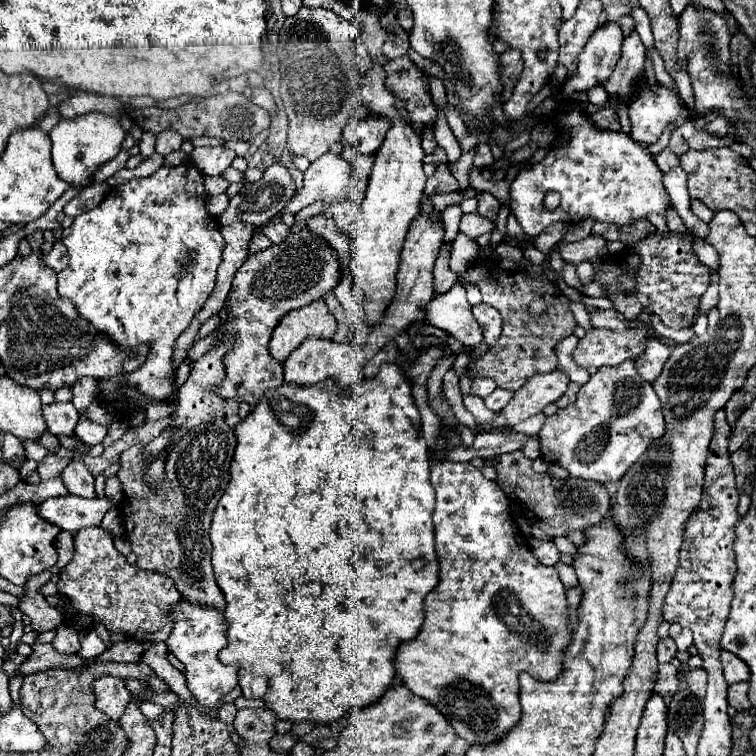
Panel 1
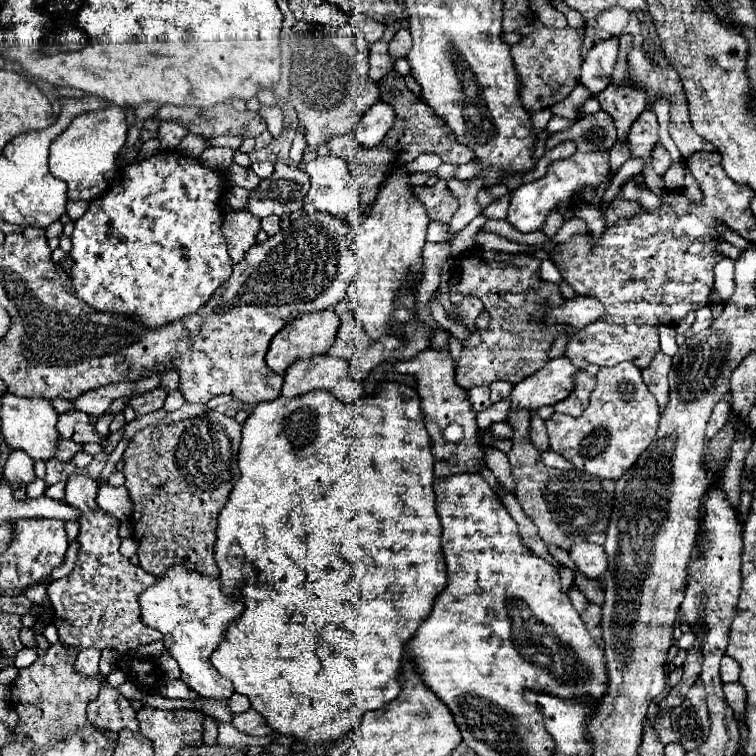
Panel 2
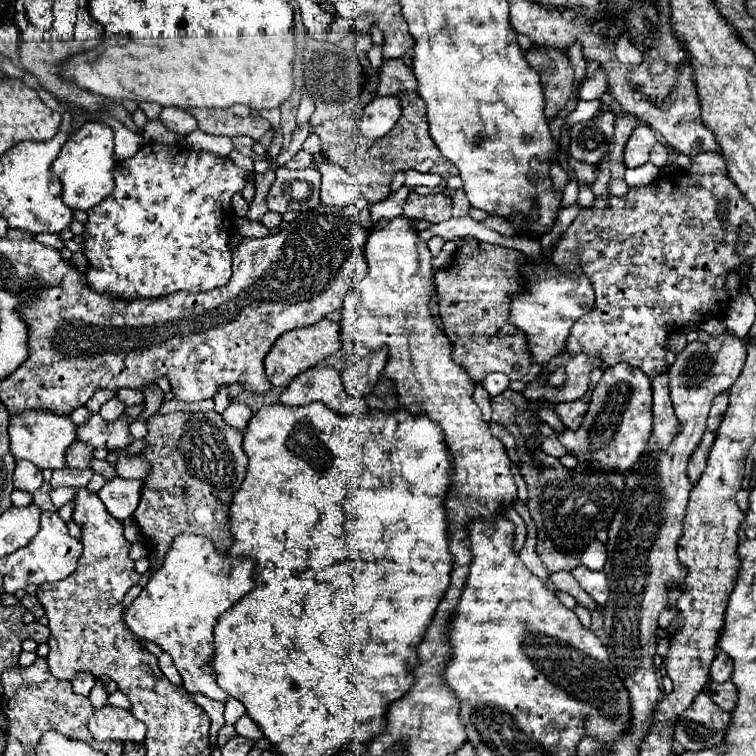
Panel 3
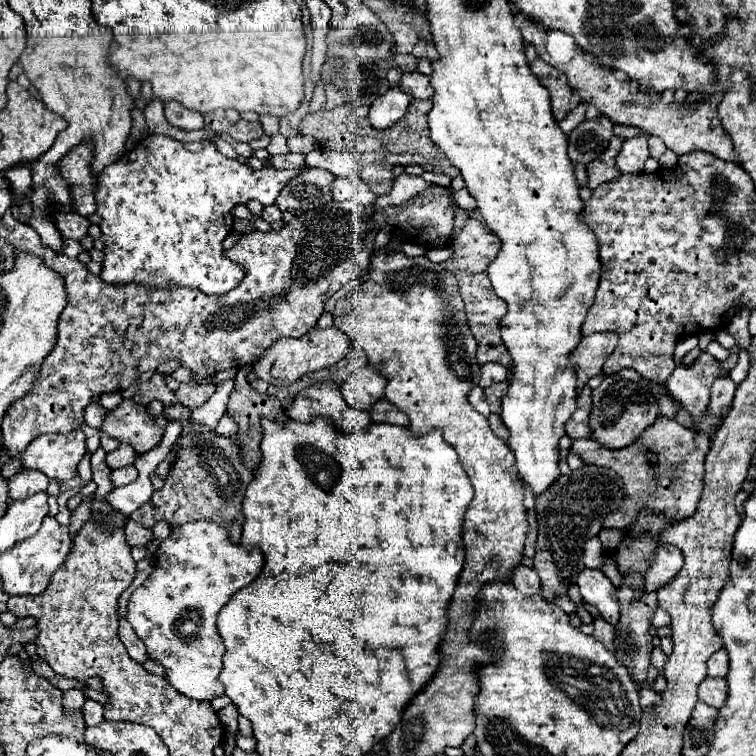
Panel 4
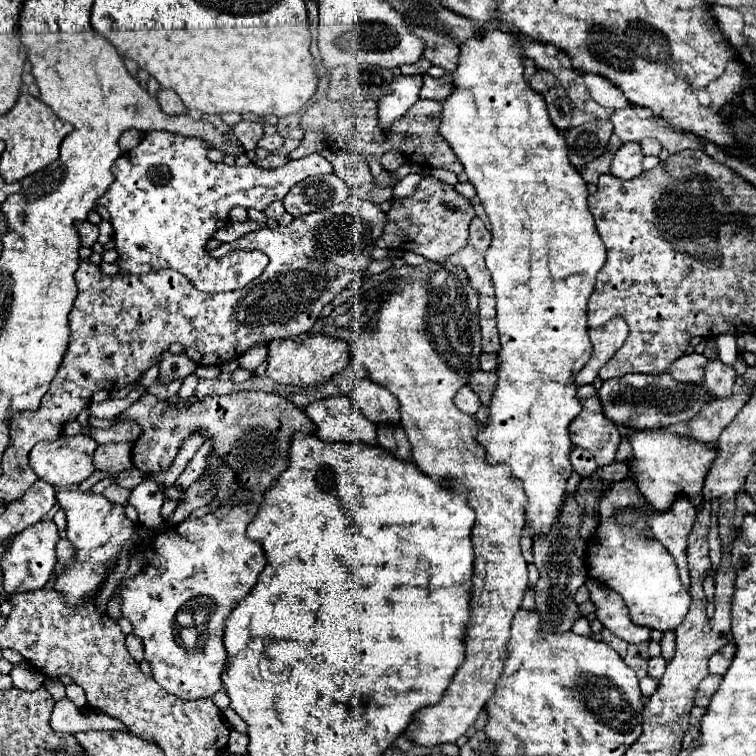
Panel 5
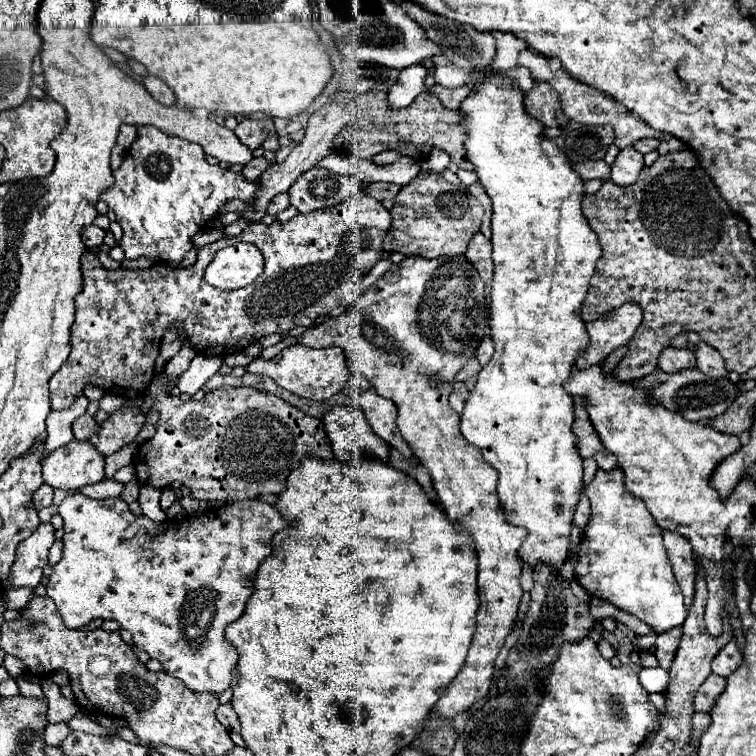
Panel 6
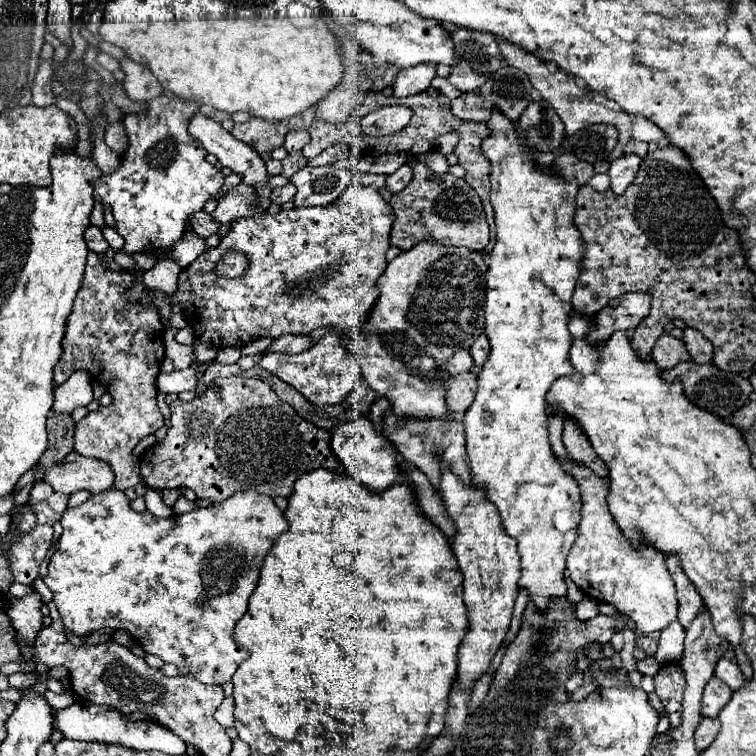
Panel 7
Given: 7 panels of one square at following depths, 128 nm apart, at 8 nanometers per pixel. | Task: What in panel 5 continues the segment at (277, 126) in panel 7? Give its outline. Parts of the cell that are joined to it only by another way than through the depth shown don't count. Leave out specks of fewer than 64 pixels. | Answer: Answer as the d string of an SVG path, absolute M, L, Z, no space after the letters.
M242 120L242 122L238 122L234 126L234 136L240 140L242 148L248 152L248 150L254 150L258 140L264 136L264 128L262 128L260 122L246 122L246 120Z

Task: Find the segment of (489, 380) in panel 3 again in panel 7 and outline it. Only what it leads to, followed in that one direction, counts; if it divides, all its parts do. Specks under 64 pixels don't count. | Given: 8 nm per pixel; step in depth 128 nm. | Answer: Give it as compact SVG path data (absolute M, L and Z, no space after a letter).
M480 334L480 336L476 338L476 342L472 344L472 348L470 348L470 354L472 354L472 358L474 358L474 364L482 366L482 364L484 364L484 360L488 358L488 352L490 352L488 338L486 338L484 334Z

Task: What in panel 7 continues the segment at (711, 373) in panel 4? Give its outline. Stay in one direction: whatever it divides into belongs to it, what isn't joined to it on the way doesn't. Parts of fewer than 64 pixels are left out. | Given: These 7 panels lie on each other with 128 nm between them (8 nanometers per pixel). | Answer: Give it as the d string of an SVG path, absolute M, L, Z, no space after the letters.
M662 334L654 348L652 348L652 360L658 364L660 370L670 370L680 362L688 362L688 350L684 348L682 340L670 336L670 334Z

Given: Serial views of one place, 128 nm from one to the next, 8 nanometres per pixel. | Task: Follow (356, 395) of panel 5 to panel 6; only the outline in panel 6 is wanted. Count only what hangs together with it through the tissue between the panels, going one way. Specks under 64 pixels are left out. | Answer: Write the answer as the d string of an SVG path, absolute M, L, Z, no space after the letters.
M374 388L366 390L356 402L354 406L358 406L366 418L368 424L372 426L372 430L386 440L390 446L394 446L398 452L402 452L408 460L416 460L410 446L406 444L406 440L402 438L402 434L398 432L398 424L396 424L396 406L392 400L382 398L374 392Z

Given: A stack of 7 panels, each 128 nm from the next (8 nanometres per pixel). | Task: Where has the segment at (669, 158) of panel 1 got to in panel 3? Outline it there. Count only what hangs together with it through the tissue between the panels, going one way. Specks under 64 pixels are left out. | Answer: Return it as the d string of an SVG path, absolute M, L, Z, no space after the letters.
M656 142L656 144L652 146L652 152L650 152L650 162L656 164L658 168L662 168L662 166L666 164L666 158L668 158L668 150L666 150L666 146L660 144L660 142Z

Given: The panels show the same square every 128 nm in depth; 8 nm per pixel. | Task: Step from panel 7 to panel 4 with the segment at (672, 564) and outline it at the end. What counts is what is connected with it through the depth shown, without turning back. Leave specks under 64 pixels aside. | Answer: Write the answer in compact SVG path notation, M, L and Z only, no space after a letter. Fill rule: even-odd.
M658 418L656 424L646 428L642 436L628 448L606 450L598 446L594 440L576 440L570 452L578 454L584 460L584 464L604 466L604 468L614 470L624 480L626 494L624 494L622 506L604 518L602 528L630 528L636 522L636 516L640 514L642 508L650 508L656 514L668 516L668 522L686 520L688 516L696 512L698 500L702 494L702 474L704 474L702 464L704 464L708 448L710 448L710 438L706 434L698 436L698 432L684 428L676 420ZM648 450L656 450L658 454L656 470L646 458Z

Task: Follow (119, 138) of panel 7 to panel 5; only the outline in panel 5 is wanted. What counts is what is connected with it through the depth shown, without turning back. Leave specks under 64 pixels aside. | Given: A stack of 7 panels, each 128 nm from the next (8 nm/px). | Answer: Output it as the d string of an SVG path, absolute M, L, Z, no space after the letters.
M126 130L126 132L120 136L120 150L122 150L122 152L132 150L140 140L142 140L142 132L140 132L140 130Z

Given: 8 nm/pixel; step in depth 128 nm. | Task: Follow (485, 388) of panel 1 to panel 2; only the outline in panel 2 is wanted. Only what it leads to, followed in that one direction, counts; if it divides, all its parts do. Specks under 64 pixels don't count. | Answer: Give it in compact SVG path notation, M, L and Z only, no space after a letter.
M486 386L470 388L468 390L468 398L470 398L470 402L472 402L476 412L482 412L482 410L486 410L492 404L490 402L490 388L486 388Z

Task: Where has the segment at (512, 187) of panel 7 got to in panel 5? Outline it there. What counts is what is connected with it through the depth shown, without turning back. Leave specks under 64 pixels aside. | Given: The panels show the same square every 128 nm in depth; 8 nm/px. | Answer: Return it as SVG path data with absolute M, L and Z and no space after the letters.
M484 32L484 38L472 38L462 44L460 50L460 64L458 68L450 74L454 80L454 90L452 94L442 102L442 122L440 122L440 134L446 138L446 142L452 146L456 152L458 160L464 164L464 172L468 174L470 184L474 184L484 210L490 218L492 224L492 244L486 252L486 268L492 274L492 282L496 288L496 310L498 310L498 334L500 334L500 352L498 352L498 366L496 366L496 388L492 394L492 400L488 404L488 418L474 436L478 444L484 446L486 450L486 460L488 464L506 464L510 466L510 472L514 478L524 482L524 492L528 496L528 506L526 506L526 526L530 530L530 536L544 536L550 532L550 528L556 524L556 514L560 514L560 504L564 504L566 496L566 480L572 474L572 464L570 464L570 452L572 452L572 440L568 436L568 426L574 420L576 414L580 414L582 404L576 398L576 384L574 378L576 374L584 368L588 358L592 356L592 342L588 338L588 324L586 324L586 304L590 294L594 292L594 282L596 274L606 262L606 248L602 238L596 232L594 218L588 210L588 190L586 182L578 174L578 170L570 164L568 160L568 150L564 136L552 126L544 98L538 96L538 92L532 92L528 88L528 82L524 82L524 66L522 66L522 44L512 36L504 32Z

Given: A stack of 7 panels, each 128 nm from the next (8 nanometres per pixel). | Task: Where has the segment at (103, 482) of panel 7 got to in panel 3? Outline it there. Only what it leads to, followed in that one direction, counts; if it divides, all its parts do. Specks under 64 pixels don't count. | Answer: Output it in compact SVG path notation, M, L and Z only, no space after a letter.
M24 412L10 418L10 452L16 460L30 460L40 470L56 470L66 466L66 450L76 442L76 424L70 418L54 416L52 412Z

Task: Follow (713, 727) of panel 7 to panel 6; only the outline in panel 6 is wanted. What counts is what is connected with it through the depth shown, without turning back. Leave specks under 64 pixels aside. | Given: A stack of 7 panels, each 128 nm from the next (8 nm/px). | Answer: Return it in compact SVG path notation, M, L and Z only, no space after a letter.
M696 712L694 714L694 736L700 738L708 730L708 724L710 724L710 716L704 712Z

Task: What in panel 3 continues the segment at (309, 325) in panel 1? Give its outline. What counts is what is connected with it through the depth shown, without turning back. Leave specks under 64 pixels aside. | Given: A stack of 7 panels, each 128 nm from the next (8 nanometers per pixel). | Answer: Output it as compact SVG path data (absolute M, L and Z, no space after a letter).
M324 318L324 320L316 322L314 326L296 328L296 330L290 330L290 332L282 334L274 342L274 346L268 352L268 356L264 358L264 370L266 370L268 380L274 386L288 386L292 382L292 378L296 378L300 372L316 366L326 356L336 354L340 348L342 348L342 340L340 340L340 326L338 326L338 322L332 322L332 320Z

